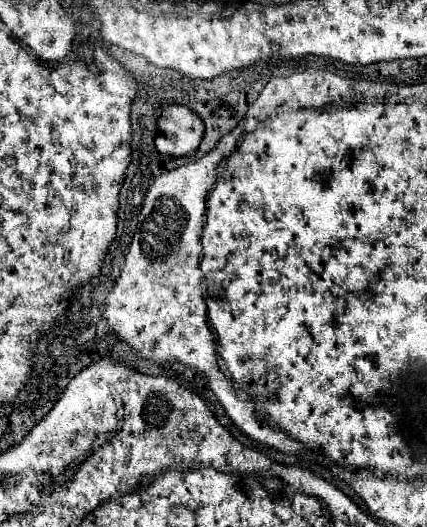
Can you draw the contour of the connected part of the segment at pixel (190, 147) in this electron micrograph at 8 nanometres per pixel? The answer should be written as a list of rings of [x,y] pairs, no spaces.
[[[169,105],[159,117],[159,135],[155,139],[157,151],[169,157],[193,155],[199,149],[203,131],[205,125],[195,111],[183,105]]]

